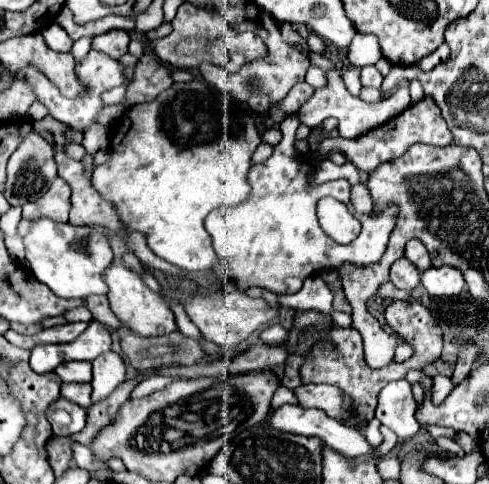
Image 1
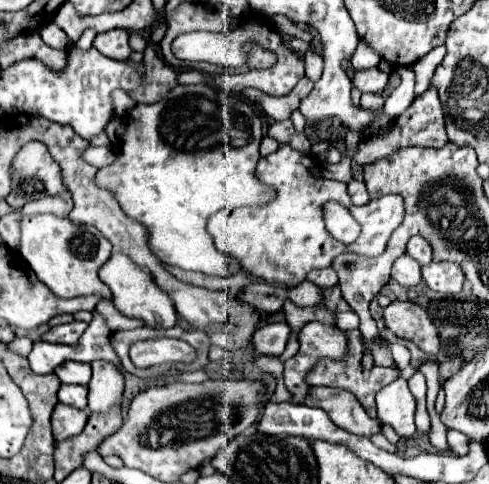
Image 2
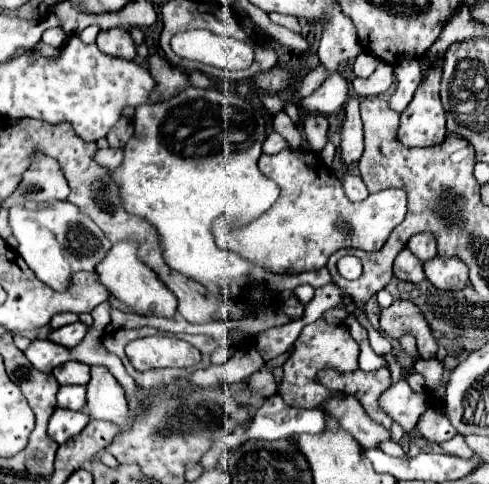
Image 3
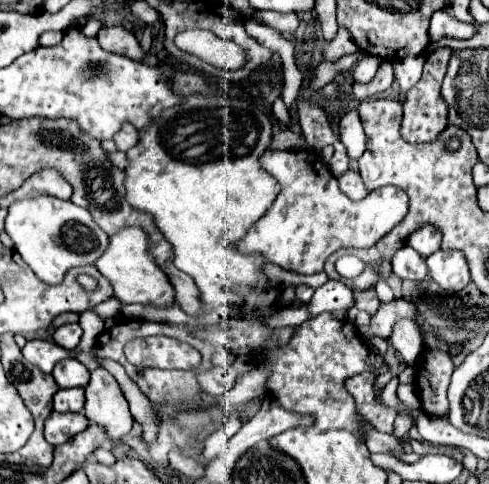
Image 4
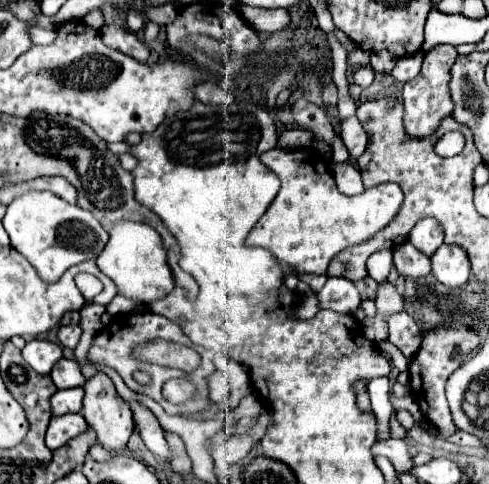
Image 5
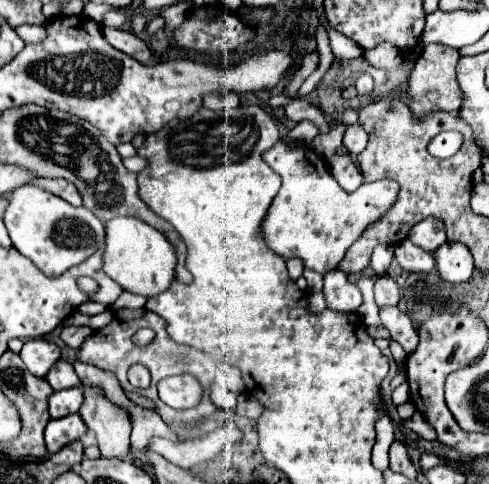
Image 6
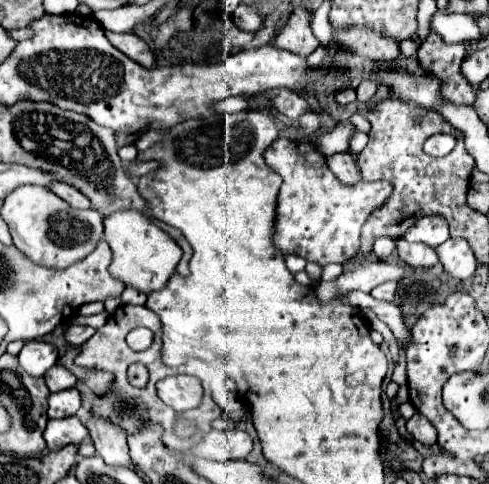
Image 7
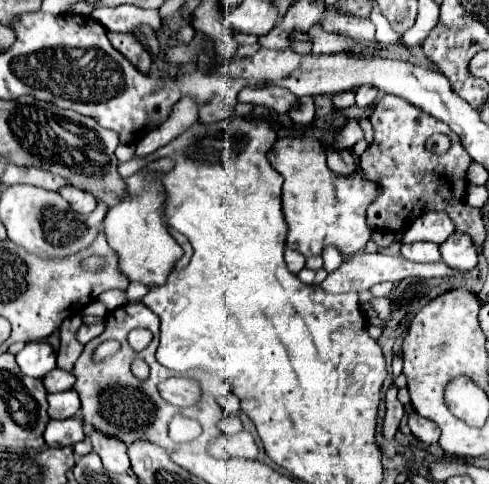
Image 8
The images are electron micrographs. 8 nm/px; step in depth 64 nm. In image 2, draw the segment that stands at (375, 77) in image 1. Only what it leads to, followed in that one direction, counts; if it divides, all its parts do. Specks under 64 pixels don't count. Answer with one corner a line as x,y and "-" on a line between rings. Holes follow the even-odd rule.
368,68
368,70
356,70
354,82
358,90
362,92
382,92
388,82
388,74
380,72
378,68

